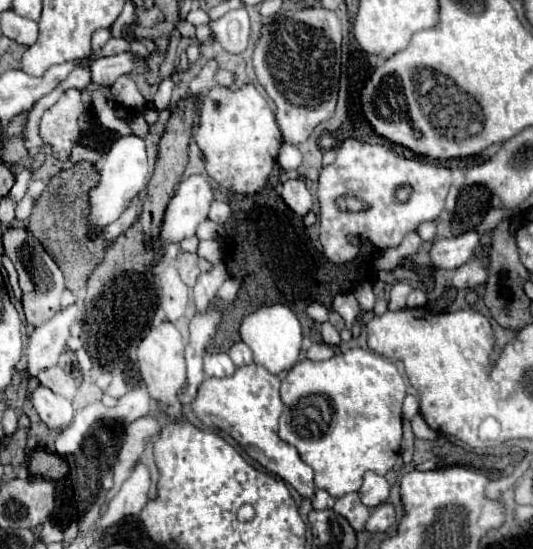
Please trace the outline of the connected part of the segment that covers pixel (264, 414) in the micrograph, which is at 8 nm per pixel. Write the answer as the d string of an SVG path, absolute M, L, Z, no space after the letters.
M252 363L236 369L232 377L206 377L190 407L206 427L228 433L254 461L258 461L266 471L282 477L304 499L314 497L314 471L310 471L310 465L302 463L294 447L278 437L278 419L282 415L280 379L266 371L266 367Z

